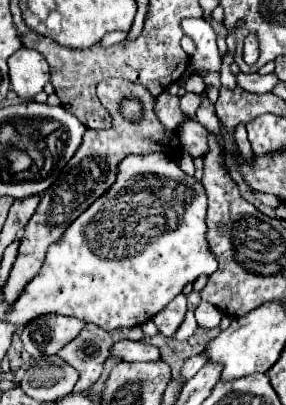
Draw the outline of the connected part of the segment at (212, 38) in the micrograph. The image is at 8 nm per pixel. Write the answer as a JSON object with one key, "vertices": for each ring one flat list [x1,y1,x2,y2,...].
{"vertices":[[182,19,182,31,196,43,196,53,192,55,192,65,208,71,220,71,220,55,216,47,216,35,210,23,200,19]]}

